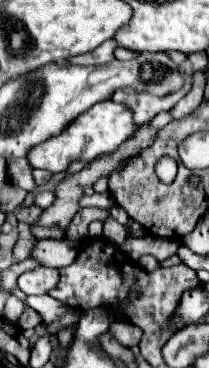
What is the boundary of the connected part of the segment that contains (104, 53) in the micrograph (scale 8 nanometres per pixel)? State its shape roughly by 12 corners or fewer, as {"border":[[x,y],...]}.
{"border":[[115,40],[97,50],[65,60],[65,64],[107,64],[113,60]]}

